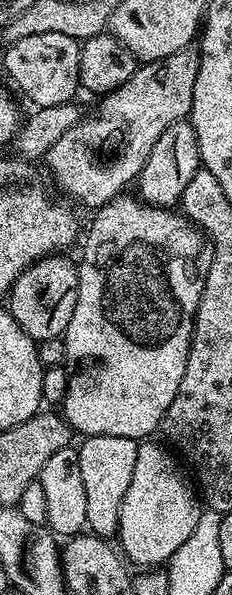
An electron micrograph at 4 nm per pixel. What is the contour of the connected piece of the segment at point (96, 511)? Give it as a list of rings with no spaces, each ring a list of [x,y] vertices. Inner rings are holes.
[[[87,436],[80,442],[82,444],[79,444],[77,453],[79,454],[79,470],[83,470],[83,490],[87,490],[85,523],[88,531],[94,536],[116,537],[121,527],[121,503],[127,494],[127,486],[131,486],[131,474],[135,470],[138,441],[114,436]]]

